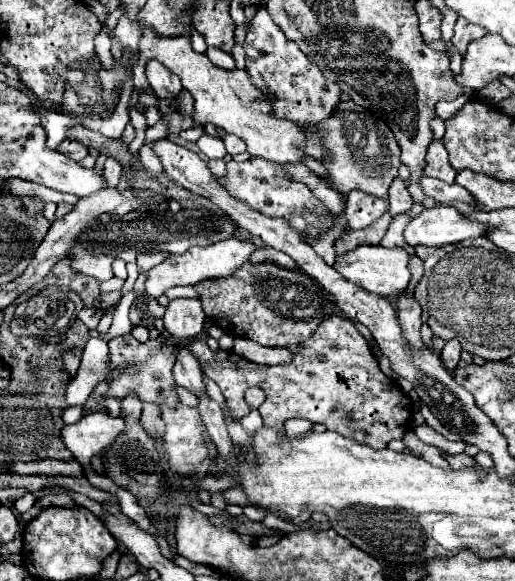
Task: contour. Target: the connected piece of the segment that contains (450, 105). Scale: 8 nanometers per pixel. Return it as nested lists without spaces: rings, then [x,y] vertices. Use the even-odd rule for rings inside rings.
[[[461,94],[461,96],[457,96],[455,100],[451,100],[451,102],[439,102],[439,104],[435,104],[435,114],[441,118],[441,120],[447,120],[447,118],[451,118],[459,108],[463,108],[463,104],[465,102],[469,102],[473,96],[465,96],[465,94]]]

